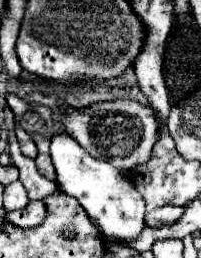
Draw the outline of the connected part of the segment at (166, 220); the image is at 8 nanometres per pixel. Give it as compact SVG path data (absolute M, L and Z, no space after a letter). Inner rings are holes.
M161 207L157 209L157 217L153 217L153 225L173 225L173 221L177 221L177 217L181 217L183 209L181 207Z

